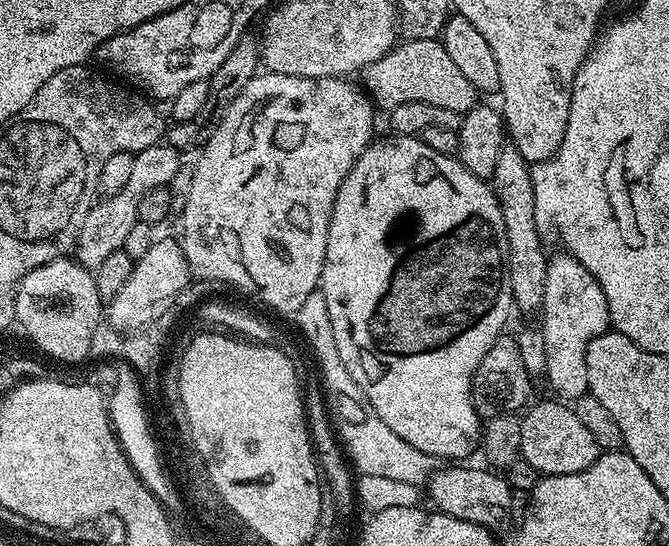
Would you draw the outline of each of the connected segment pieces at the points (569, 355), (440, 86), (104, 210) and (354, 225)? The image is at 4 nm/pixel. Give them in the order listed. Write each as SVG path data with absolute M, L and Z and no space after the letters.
M561 254L553 255L548 262L545 278L545 294L542 307L544 314L544 324L542 331L544 334L544 345L546 346L546 380L552 383L556 388L580 388L576 390L587 389L588 379L586 378L586 350L594 338L598 338L603 332L609 331L610 321L608 319L608 307L606 306L606 294L602 294L602 286L578 262L573 256Z
M405 39L397 43L392 51L378 58L378 62L367 64L362 70L363 76L366 91L372 97L373 105L380 110L402 106L402 102L426 102L429 106L463 114L478 104L476 87L459 72L450 54L446 54L446 46L439 39Z
M166 142L135 153L134 170L130 174L130 179L126 181L126 186L122 186L118 194L93 203L92 209L88 211L82 222L80 233L76 236L74 256L83 268L95 270L98 266L102 266L102 262L106 262L109 254L123 249L126 234L130 234L130 230L140 218L138 202L142 202L142 198L150 194L150 190L168 186L181 163L182 153L176 148L171 148Z
M388 134L385 140L373 139L367 150L354 162L350 174L334 198L334 210L326 238L326 258L320 275L318 290L326 298L326 310L330 310L330 326L334 326L334 346L342 358L342 366L350 370L350 378L358 382L362 394L370 406L398 434L398 438L410 442L414 450L422 450L444 462L460 462L463 456L477 451L482 440L482 418L472 405L472 379L478 370L478 362L486 358L486 350L505 331L504 323L514 312L510 274L508 273L508 246L506 227L502 220L498 198L492 192L489 181L478 178L466 170L466 166L455 155L447 156L427 144L420 136L397 136Z

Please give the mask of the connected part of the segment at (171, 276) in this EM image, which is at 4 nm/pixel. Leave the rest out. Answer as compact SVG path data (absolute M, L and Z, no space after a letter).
M158 238L150 246L143 258L138 258L132 266L130 278L126 278L126 286L106 304L106 324L119 334L127 334L135 328L146 326L171 309L176 295L188 284L190 269L186 262L184 248L179 239L164 240Z

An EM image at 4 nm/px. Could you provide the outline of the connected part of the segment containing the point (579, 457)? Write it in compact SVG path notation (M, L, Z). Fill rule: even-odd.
M538 400L523 413L520 422L522 426L520 460L529 464L540 476L578 474L594 466L602 449L598 442L594 442L590 430L586 430L586 425L578 419L575 407L568 405L567 408L556 400Z

